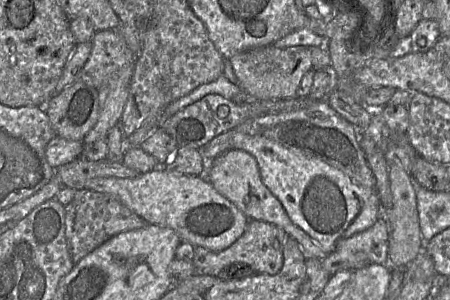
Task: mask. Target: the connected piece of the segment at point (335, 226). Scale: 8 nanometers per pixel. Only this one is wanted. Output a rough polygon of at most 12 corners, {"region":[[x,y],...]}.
{"region":[[261,133],[200,151],[256,159],[263,184],[324,254],[382,217],[376,190]]}

